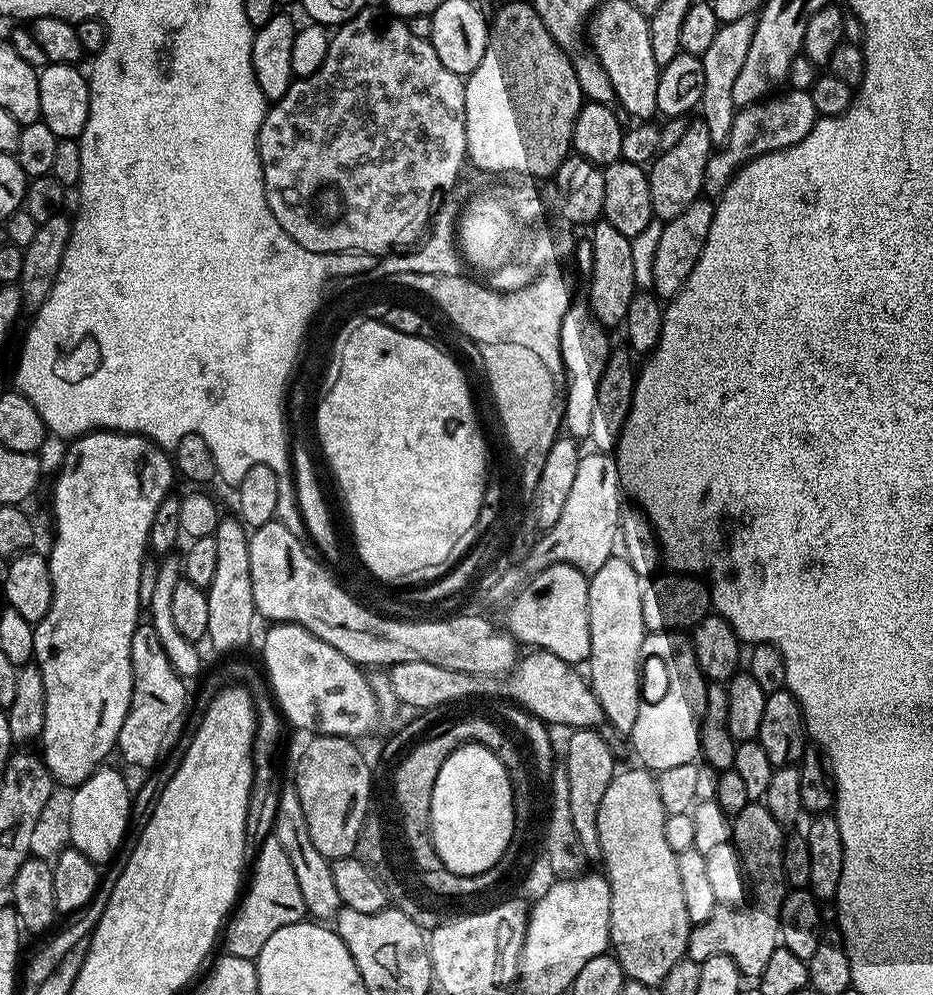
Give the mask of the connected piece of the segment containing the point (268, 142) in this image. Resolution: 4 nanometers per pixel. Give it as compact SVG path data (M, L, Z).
M365 10L339 25L331 33L326 58L318 70L309 76L293 79L290 90L281 100L275 101L265 111L264 121L258 134L256 149L260 155L260 164L264 167L264 189L270 210L274 218L306 250L315 252L367 252L369 254L388 254L399 240L404 240L420 223L429 219L433 211L432 199L443 188L448 188L460 176L460 167L466 164L468 147L466 146L466 94L464 80L458 74L446 70L434 54L431 40L417 38L410 34L403 19L391 15L379 16L376 12Z

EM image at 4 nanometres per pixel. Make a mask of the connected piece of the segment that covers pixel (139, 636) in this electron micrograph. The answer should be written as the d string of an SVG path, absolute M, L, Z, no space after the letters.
M150 622L141 623L134 630L130 658L132 701L126 722L122 722L122 730L116 739L116 748L124 755L126 763L151 769L161 763L160 755L180 736L180 719L188 704L188 688L184 685L187 684L185 677L170 666L170 658L166 658L166 650L162 650L162 642L158 642L158 630L154 630Z

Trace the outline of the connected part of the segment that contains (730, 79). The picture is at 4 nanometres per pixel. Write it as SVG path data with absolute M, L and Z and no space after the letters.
M756 16L738 18L737 21L721 23L718 34L714 34L714 42L704 51L702 70L706 70L706 87L702 90L702 102L698 109L706 130L710 130L710 142L714 146L727 144L732 128L735 126L738 111L734 102L734 81L738 79L742 65L746 63L746 54L750 50L750 38L754 38Z

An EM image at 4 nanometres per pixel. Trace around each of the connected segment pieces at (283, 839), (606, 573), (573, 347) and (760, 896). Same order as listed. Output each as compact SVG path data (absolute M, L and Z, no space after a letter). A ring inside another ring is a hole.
M284 786L280 789L274 835L278 838L282 850L286 850L290 866L294 866L294 875L298 877L298 887L302 890L302 902L306 902L307 915L316 922L335 921L342 905L334 883L332 865L310 838L310 826L306 826L306 814L302 814L302 802L295 787Z
M613 554L588 582L590 655L587 679L604 711L604 719L618 731L630 734L642 702L642 642L646 629L642 622L642 594L645 581L627 558Z
M573 302L571 306L566 310L566 318L562 318L562 358L564 359L564 371L566 373L566 389L568 393L564 396L564 420L562 419L562 428L567 435L571 436L573 440L577 442L584 442L588 440L590 434L590 422L594 419L594 402L596 401L596 395L598 394L598 382L602 378L602 370L606 366L608 357L610 355L610 347L608 348L608 336L609 333L606 331L603 324L592 315L592 309L588 307L587 303L584 302Z
M750 802L741 812L735 813L732 843L740 851L747 879L756 883L756 901L747 906L721 904L716 907L706 922L693 927L688 939L687 959L702 965L706 958L726 956L734 961L744 978L759 978L762 970L766 970L774 950L782 944L780 905L790 891L790 885L784 878L785 839L785 829L762 802Z

